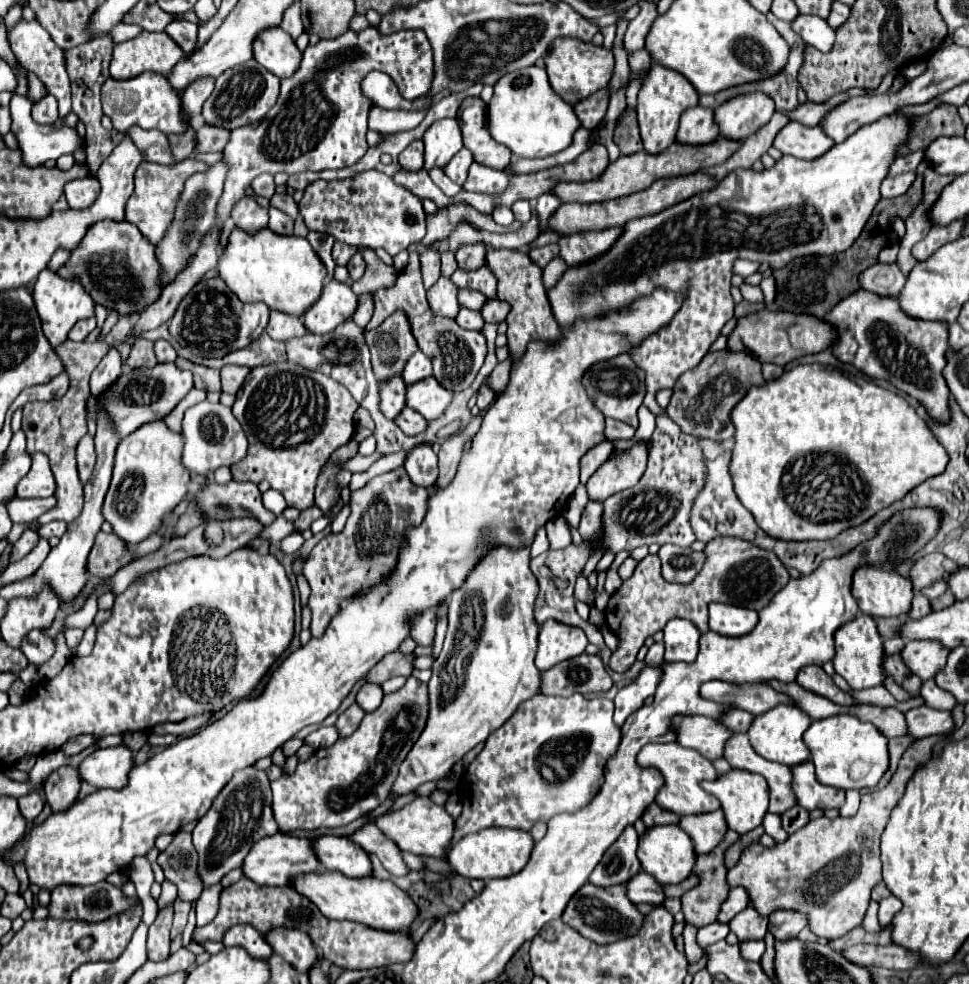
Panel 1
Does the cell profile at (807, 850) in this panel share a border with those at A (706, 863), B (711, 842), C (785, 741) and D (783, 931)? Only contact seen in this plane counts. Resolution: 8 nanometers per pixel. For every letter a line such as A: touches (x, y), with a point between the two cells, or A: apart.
A: touches (726, 880)
B: apart
C: apart
D: touches (790, 911)

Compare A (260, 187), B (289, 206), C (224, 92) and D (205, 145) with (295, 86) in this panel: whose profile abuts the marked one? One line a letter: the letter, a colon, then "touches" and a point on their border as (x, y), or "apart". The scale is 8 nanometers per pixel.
A: touches (260, 174)
B: apart
C: touches (265, 113)
D: touches (227, 143)

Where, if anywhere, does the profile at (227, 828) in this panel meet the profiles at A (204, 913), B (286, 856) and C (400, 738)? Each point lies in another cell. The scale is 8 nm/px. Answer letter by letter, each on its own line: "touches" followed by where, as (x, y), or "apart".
A: touches (212, 885)
B: touches (253, 843)
C: touches (271, 807)

